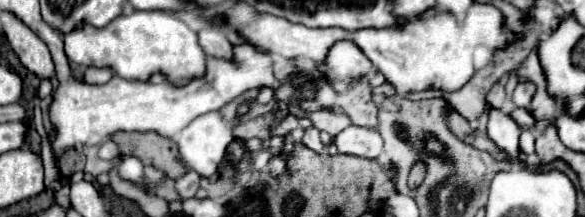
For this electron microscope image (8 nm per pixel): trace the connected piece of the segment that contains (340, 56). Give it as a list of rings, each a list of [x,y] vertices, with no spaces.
[[[343,41],[343,43],[335,43],[335,47],[331,47],[329,57],[325,61],[327,67],[331,67],[331,73],[335,75],[333,81],[341,81],[345,85],[349,85],[355,77],[351,75],[353,71],[359,73],[369,73],[373,69],[371,61],[363,55],[363,51],[359,51],[359,47],[355,47],[355,43],[351,41]]]

